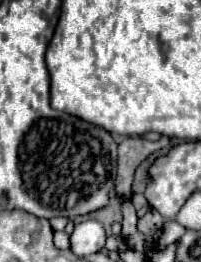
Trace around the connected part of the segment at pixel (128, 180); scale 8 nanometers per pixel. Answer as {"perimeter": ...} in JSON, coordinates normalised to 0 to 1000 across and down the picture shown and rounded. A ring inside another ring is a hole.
{"perimeter":[[[632,523],[592,553],[592,607],[582,607],[582,676],[572,676],[572,737],[592,752],[652,752],[652,706],[682,637],[751,599],[761,584],[811,584],[841,561],[841,531],[811,523],[801,538],[721,538],[692,523]]]}

